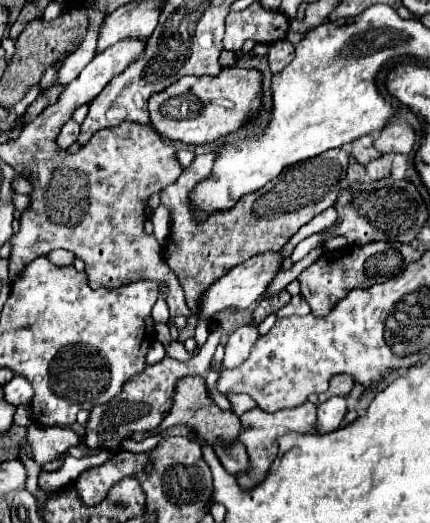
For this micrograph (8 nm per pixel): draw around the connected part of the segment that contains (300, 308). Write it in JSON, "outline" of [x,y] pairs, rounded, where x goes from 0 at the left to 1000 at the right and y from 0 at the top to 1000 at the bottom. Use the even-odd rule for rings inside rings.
{"outline":[[[691,562],[691,566],[681,566],[681,570],[672,574],[667,585],[658,585],[653,593],[644,593],[640,604],[644,604],[644,608],[663,608],[663,604],[681,604],[681,600],[709,604],[709,600],[719,600],[719,597],[723,597],[723,593],[719,593],[714,574],[709,574],[700,562]]]}

